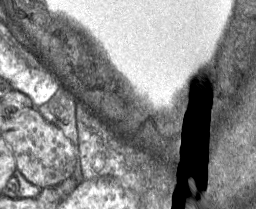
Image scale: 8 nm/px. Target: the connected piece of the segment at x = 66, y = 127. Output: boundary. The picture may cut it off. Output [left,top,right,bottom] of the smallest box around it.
[36,85,85,183]

